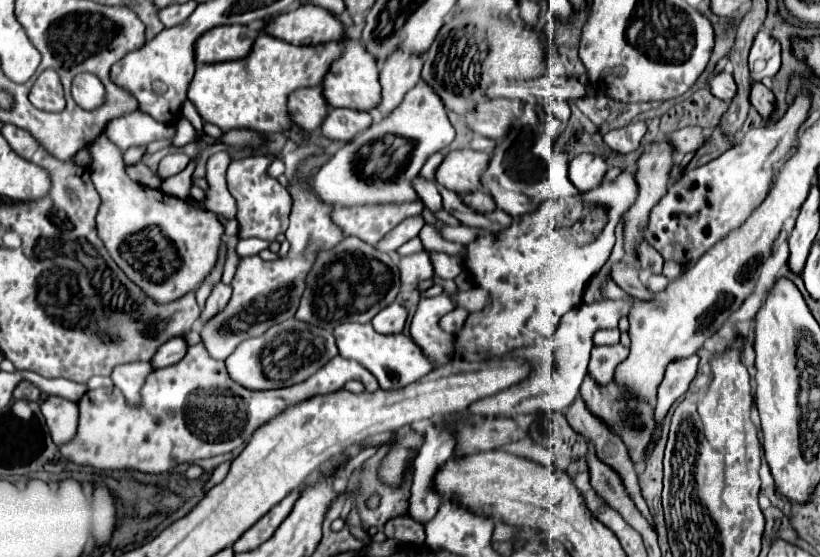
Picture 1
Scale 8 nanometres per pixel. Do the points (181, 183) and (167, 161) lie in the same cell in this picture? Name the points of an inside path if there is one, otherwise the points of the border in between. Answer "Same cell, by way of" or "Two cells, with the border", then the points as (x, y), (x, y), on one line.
Two cells, with the border (164, 179), (171, 178), (172, 176), (182, 173), (188, 167), (188, 164), (191, 162), (191, 160)

